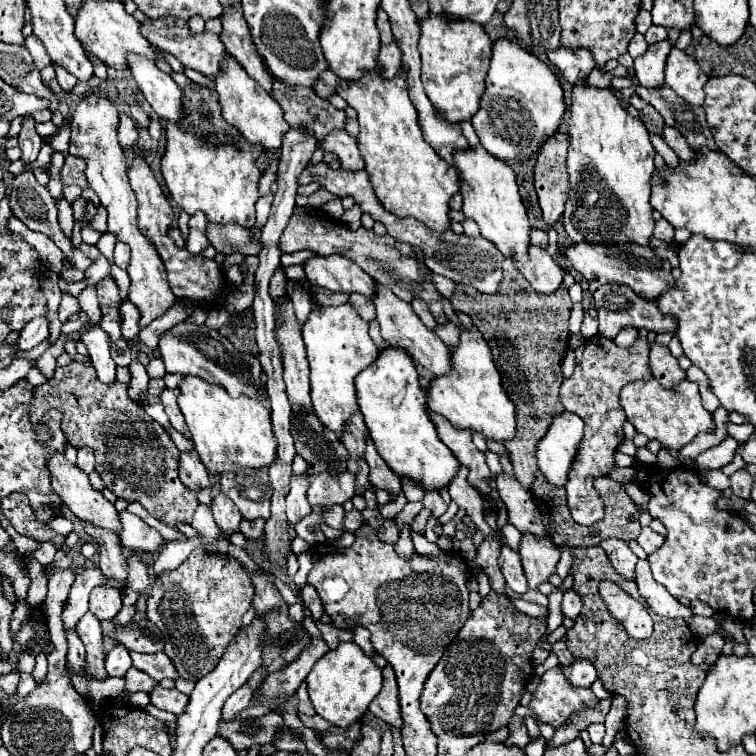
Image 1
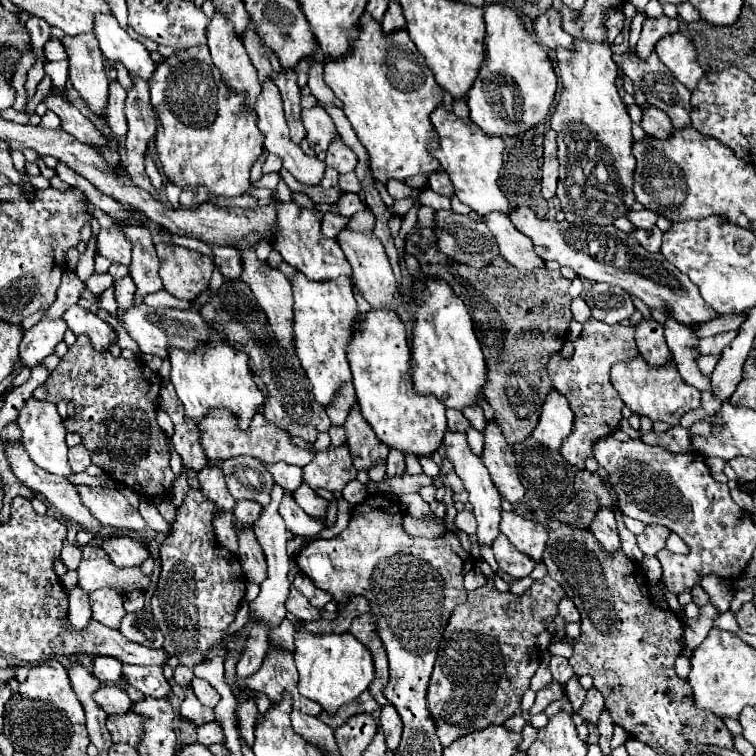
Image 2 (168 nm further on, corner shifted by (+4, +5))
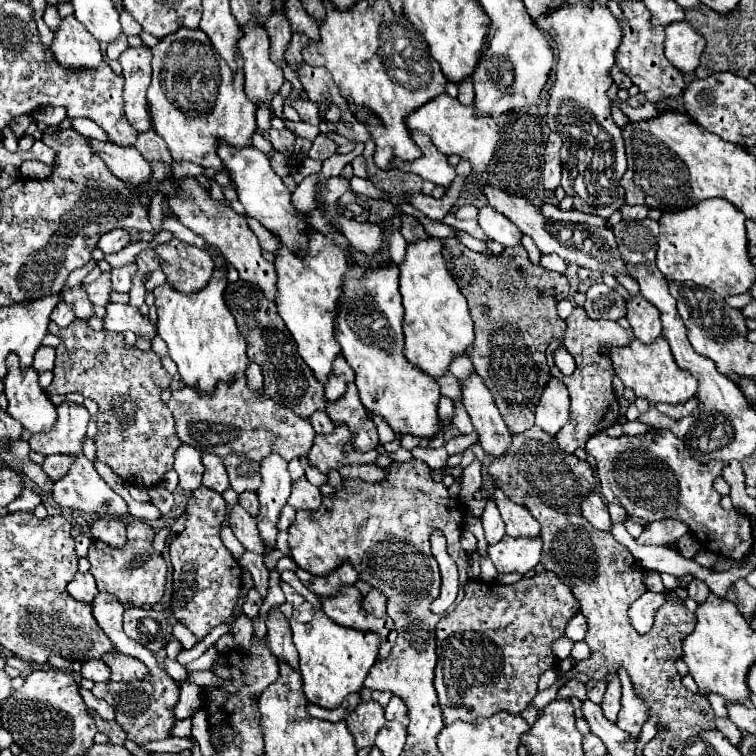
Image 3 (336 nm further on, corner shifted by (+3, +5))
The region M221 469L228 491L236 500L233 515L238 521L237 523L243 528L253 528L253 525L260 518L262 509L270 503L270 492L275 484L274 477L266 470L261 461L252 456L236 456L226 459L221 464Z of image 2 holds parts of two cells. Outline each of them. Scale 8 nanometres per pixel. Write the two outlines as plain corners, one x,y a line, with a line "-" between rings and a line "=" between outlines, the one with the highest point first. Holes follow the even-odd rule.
236,456
224,460
221,469
228,491
236,502
248,500
262,508
268,506
275,481
261,461
252,456
=
242,500
236,502
233,509
233,515
236,518
237,523
243,528
253,528
256,521
259,520
262,513
261,505
254,501

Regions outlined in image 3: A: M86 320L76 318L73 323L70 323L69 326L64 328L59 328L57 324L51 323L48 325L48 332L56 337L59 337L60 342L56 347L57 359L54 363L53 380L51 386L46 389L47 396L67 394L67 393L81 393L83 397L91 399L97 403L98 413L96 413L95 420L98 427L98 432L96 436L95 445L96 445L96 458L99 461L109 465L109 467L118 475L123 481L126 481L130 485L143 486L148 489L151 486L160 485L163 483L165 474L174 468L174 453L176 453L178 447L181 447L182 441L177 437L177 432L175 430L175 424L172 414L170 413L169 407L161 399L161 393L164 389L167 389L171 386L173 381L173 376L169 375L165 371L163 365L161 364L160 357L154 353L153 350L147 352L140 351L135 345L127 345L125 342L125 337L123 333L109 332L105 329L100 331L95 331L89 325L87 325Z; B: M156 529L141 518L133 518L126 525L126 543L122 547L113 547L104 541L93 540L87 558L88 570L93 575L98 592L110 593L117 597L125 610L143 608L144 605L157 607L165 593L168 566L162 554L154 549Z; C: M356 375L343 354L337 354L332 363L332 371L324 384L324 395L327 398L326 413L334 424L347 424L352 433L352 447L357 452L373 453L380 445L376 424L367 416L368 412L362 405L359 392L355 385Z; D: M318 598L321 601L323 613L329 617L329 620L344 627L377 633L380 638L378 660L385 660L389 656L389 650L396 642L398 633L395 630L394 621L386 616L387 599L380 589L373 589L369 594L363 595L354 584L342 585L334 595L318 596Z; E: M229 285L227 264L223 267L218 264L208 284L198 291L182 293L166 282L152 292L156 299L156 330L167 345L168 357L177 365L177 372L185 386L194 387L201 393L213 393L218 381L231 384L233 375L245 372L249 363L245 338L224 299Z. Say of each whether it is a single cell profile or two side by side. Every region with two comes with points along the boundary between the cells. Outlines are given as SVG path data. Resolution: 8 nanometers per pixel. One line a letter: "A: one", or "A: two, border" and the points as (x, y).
A: one
B: one
C: two, border (353, 382), (351, 381), (346, 386), (342, 395), (335, 400), (328, 401)
D: two, border (364, 595), (361, 603), (362, 606), (370, 614), (378, 617), (385, 616)
E: one

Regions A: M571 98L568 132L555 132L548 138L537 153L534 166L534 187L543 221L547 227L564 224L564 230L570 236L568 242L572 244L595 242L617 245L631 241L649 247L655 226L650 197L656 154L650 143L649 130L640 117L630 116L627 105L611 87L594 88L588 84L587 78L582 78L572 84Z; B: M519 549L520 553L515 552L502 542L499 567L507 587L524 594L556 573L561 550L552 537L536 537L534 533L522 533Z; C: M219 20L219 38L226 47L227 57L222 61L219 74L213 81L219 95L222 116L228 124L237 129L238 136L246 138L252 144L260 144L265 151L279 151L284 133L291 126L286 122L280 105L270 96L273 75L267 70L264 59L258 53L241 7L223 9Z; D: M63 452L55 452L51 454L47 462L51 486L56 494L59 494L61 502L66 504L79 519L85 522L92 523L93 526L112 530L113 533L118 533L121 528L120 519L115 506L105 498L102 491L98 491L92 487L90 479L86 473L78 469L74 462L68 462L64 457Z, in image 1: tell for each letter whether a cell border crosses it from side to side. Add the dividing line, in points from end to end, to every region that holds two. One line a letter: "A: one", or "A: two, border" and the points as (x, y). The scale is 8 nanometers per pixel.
A: two, border (567, 132), (566, 173), (569, 190), (560, 217), (560, 223)
B: two, border (519, 553), (526, 584), (529, 587)
C: two, border (227, 54), (229, 53), (269, 93)
D: one

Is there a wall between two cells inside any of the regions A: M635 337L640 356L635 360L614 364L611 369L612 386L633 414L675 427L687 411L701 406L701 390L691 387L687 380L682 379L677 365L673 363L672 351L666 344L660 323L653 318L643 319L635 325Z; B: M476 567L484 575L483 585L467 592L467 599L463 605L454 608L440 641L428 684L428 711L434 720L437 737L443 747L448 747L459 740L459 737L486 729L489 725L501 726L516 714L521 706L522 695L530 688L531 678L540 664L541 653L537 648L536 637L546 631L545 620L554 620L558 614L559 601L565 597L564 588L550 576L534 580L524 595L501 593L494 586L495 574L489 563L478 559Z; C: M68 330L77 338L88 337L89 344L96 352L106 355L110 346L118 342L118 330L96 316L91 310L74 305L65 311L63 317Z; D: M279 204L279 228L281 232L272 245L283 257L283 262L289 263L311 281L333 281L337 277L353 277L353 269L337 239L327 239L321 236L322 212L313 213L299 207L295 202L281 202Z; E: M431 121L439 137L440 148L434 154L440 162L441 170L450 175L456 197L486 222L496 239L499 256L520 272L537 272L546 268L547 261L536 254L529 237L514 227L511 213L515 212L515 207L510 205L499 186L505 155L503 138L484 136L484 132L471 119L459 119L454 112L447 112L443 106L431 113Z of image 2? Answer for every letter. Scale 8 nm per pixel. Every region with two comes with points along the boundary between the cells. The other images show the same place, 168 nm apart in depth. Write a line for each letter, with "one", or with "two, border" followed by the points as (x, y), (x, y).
A: two, border (640, 356), (652, 366), (660, 366), (668, 360), (672, 360)
B: one
C: one
D: one
E: two, border (510, 216), (503, 212), (493, 211), (483, 218)

